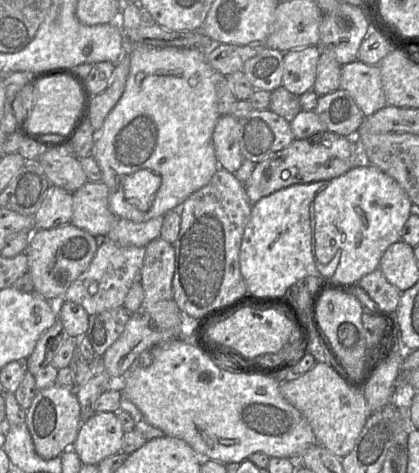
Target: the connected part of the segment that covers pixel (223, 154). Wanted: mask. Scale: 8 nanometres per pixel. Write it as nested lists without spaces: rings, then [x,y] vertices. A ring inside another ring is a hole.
[[[220,116],[213,132],[213,143],[219,167],[235,173],[244,161],[238,142],[238,119]]]

